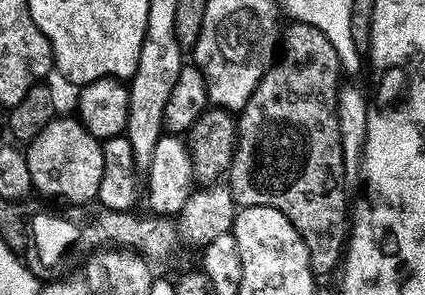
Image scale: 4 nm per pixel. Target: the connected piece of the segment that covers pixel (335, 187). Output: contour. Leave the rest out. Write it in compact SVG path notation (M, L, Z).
M303 20L284 29L283 53L239 111L237 147L227 185L238 207L279 208L303 236L314 275L340 267L347 246L345 165L339 140L337 91L343 71L331 40Z

